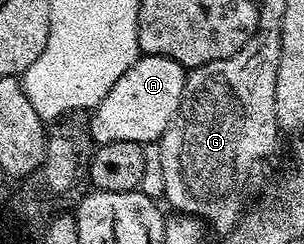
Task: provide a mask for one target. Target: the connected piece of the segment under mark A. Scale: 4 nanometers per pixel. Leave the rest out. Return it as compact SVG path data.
M138 56L135 64L119 75L115 87L96 102L97 110L89 117L89 133L94 141L98 146L115 143L116 140L156 142L165 134L171 119L175 119L175 111L179 111L186 76L185 66L171 59Z

